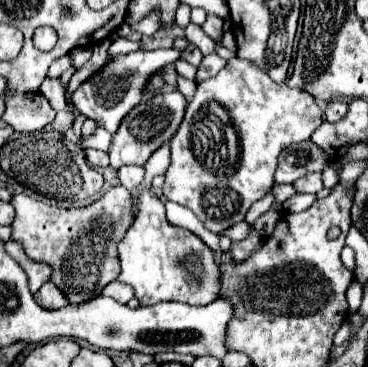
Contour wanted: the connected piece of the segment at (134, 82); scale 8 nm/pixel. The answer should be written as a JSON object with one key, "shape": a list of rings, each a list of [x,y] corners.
{"shape":[[[160,48],[152,52],[130,52],[124,56],[110,56],[110,62],[102,68],[102,72],[94,74],[88,82],[80,84],[80,88],[72,94],[74,106],[80,114],[94,120],[98,126],[106,128],[110,134],[114,134],[122,122],[122,118],[142,100],[144,86],[148,78],[160,70],[166,64],[172,64],[180,58],[180,50],[176,48]]]}

